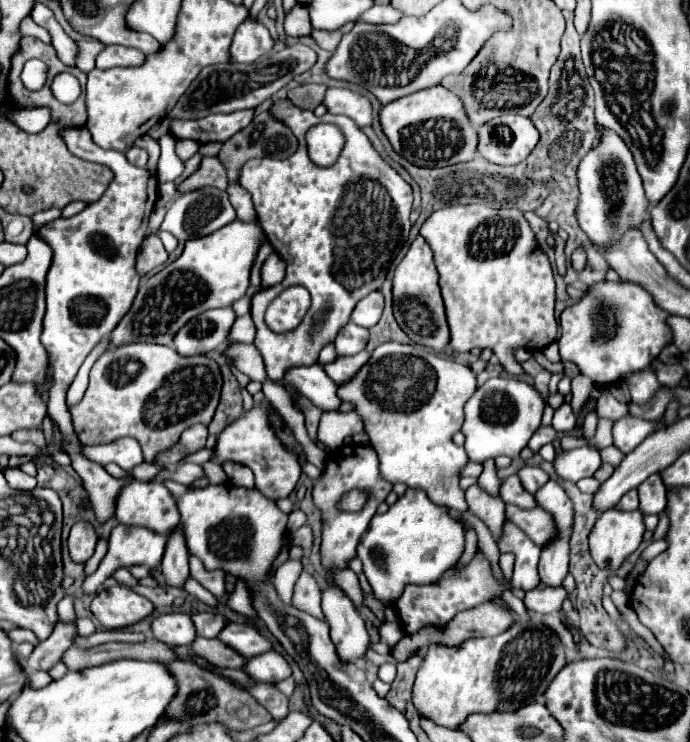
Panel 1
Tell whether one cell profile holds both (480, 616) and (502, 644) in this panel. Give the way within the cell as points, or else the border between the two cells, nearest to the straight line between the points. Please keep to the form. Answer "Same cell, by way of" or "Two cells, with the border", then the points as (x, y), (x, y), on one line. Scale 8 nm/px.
Two cells, with the border (423, 654), (431, 645), (444, 645), (451, 648), (464, 644), (466, 640), (498, 636), (498, 634), (502, 634), (502, 632), (510, 628), (513, 623)

